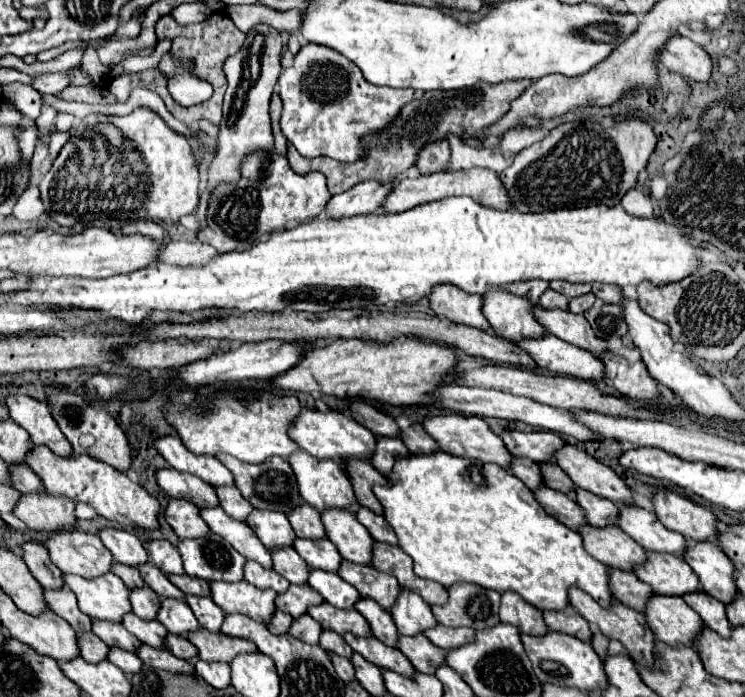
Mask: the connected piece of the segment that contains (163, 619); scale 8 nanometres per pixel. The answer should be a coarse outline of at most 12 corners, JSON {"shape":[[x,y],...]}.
{"shape":[[161,598],[157,620],[183,636],[199,622],[185,600]]}

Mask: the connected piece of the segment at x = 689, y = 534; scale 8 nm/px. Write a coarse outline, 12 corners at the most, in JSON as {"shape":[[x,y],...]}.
{"shape":[[671,490],[651,498],[657,518],[687,540],[715,540],[715,516]]}

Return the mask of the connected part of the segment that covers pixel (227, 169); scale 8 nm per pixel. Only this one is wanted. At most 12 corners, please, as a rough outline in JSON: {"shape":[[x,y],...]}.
{"shape":[[247,32],[225,62],[219,148],[207,168],[199,226],[215,186],[239,180],[243,156],[271,150],[269,98],[281,36]]}

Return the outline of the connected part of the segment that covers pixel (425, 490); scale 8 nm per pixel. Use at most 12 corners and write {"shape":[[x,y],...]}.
{"shape":[[399,458],[373,492],[417,576],[571,586],[611,604],[607,566],[491,462]]}

